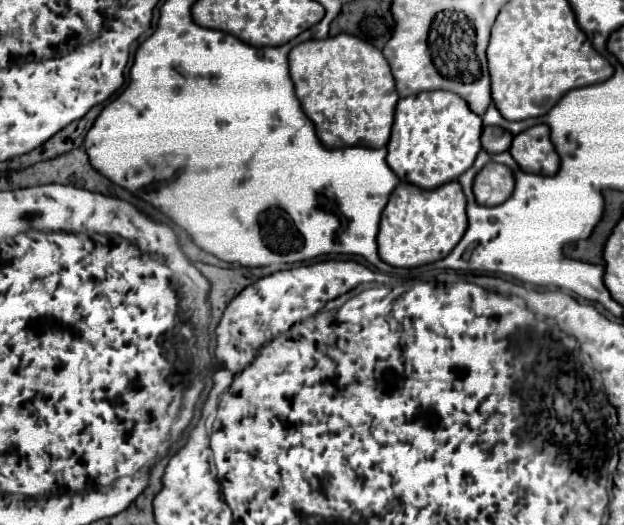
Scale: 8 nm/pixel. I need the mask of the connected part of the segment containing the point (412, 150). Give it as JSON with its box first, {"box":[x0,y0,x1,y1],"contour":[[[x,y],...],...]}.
{"box":[386,90,482,190],"contour":[[[446,90],[420,92],[400,98],[396,106],[392,138],[388,142],[386,162],[400,180],[432,190],[456,180],[476,160],[482,136],[482,118],[470,110],[464,98]]]}

